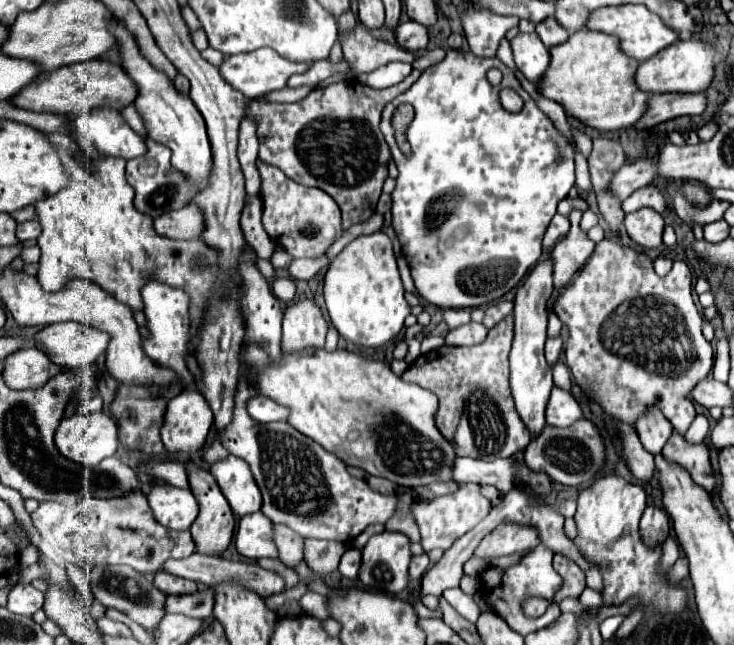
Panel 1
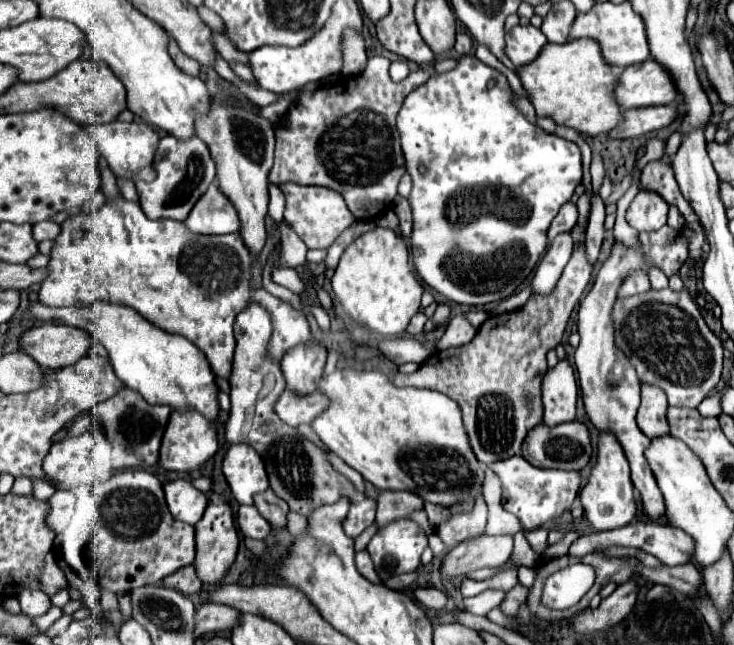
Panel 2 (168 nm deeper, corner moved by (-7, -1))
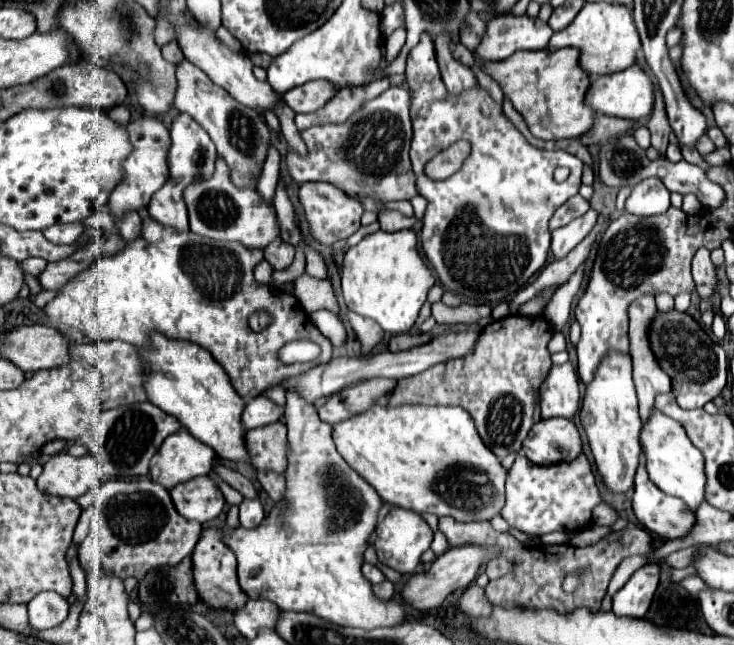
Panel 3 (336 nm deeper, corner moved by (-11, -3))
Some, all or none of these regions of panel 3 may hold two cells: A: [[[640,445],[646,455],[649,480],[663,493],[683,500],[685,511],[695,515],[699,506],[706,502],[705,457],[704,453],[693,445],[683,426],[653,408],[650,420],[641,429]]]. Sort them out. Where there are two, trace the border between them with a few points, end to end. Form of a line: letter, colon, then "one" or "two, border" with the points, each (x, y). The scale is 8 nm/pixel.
A: one

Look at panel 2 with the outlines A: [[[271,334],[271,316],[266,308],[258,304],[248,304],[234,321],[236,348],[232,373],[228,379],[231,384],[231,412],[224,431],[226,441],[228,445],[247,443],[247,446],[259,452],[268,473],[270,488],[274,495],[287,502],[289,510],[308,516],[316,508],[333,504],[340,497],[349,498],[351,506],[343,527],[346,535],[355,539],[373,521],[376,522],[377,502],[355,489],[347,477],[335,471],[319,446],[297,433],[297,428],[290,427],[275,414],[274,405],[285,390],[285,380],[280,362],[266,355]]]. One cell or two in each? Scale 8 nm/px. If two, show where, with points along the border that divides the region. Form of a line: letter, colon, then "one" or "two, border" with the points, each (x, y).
A: one

